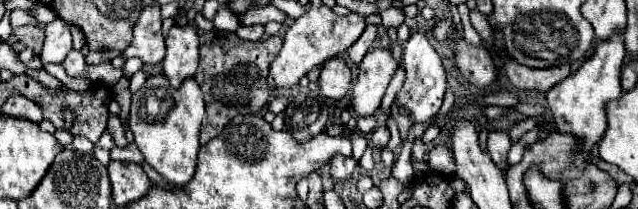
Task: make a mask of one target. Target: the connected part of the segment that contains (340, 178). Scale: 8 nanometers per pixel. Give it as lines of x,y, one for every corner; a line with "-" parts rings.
342,154
332,156
330,172
332,172
334,182
346,182
348,178
352,178
352,172
354,172
356,164
358,162
354,158
350,158
350,156
342,156

